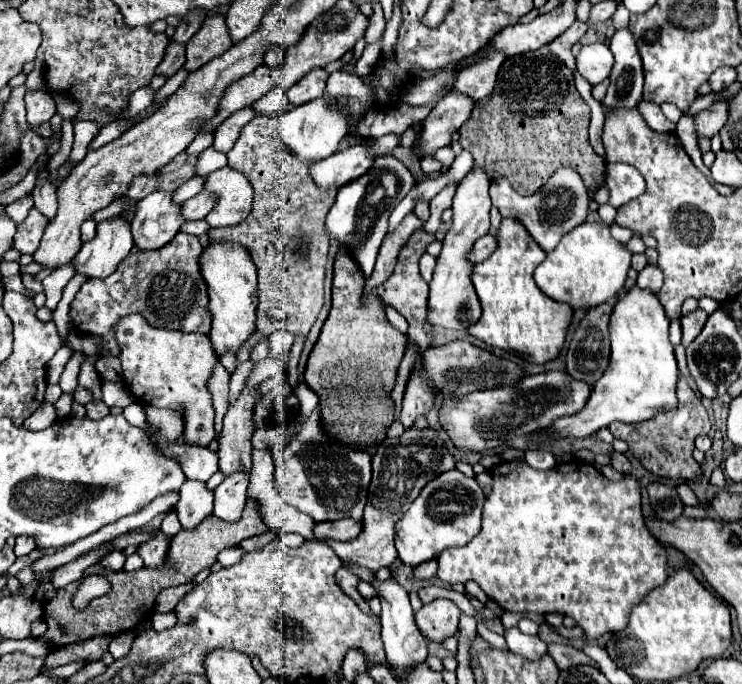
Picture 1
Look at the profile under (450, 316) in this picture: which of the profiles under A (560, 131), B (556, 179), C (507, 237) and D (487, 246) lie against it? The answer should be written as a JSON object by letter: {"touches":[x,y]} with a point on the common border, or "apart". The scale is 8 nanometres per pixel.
{"A":{"touches":[484,171]},"B":{"touches":[489,194]},"C":{"touches":[477,298]},"D":{"touches":[473,247]}}

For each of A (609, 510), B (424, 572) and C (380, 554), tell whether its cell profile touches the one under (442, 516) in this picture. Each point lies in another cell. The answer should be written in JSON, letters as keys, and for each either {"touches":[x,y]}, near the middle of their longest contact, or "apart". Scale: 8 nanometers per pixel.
{"A":{"touches":[473,537]},"B":{"touches":[424,562]},"C":{"touches":[409,507]}}

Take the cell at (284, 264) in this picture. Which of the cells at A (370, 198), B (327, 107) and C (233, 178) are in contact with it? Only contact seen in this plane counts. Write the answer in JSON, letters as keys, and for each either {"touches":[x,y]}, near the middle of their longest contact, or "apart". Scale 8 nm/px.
{"A":{"touches":[326,226]},"B":{"touches":[294,152]},"C":{"touches":[251,203]}}

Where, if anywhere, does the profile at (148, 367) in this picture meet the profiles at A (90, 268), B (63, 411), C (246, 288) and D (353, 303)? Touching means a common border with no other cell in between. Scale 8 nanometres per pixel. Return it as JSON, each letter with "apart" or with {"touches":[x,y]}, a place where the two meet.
{"A":"apart","B":"apart","C":{"touches":[212,346]},"D":"apart"}

